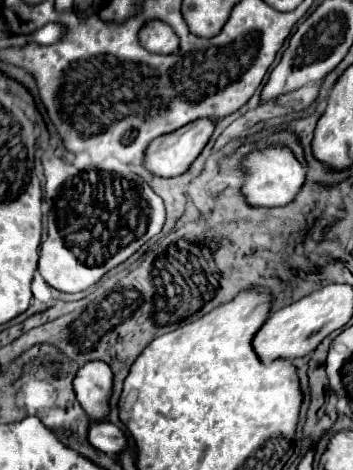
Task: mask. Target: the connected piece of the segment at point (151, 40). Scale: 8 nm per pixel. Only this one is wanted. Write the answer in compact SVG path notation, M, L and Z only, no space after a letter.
M152 19L144 23L144 27L138 31L140 45L146 47L152 53L172 53L178 51L178 37L166 23Z

